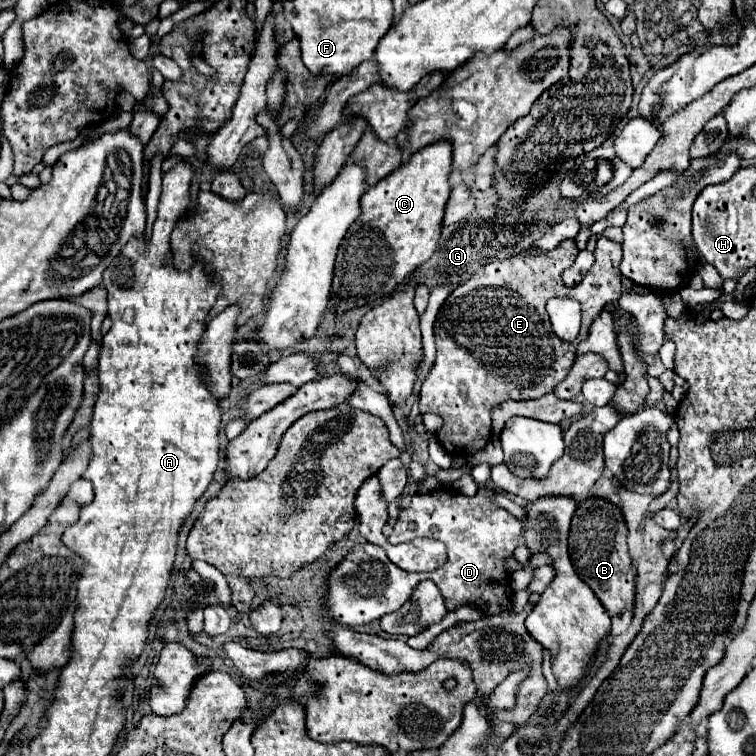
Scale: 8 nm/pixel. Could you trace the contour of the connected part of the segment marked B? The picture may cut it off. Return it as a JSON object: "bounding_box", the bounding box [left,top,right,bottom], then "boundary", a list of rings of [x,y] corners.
{"bounding_box":[569,497,635,617],"boundary":[[[589,497],[577,507],[569,531],[569,553],[577,575],[593,589],[611,617],[621,615],[625,609],[633,611],[635,575],[627,549],[627,525],[615,505],[605,499]]]}

